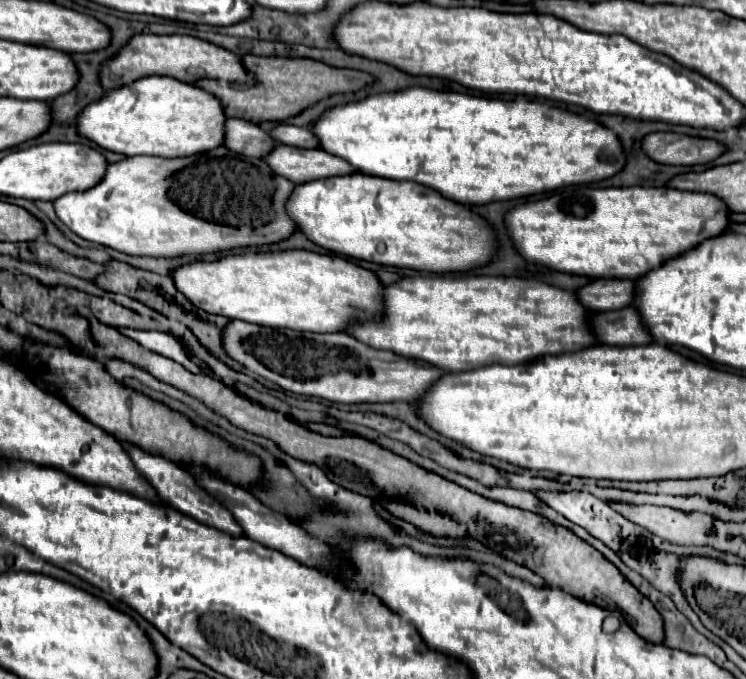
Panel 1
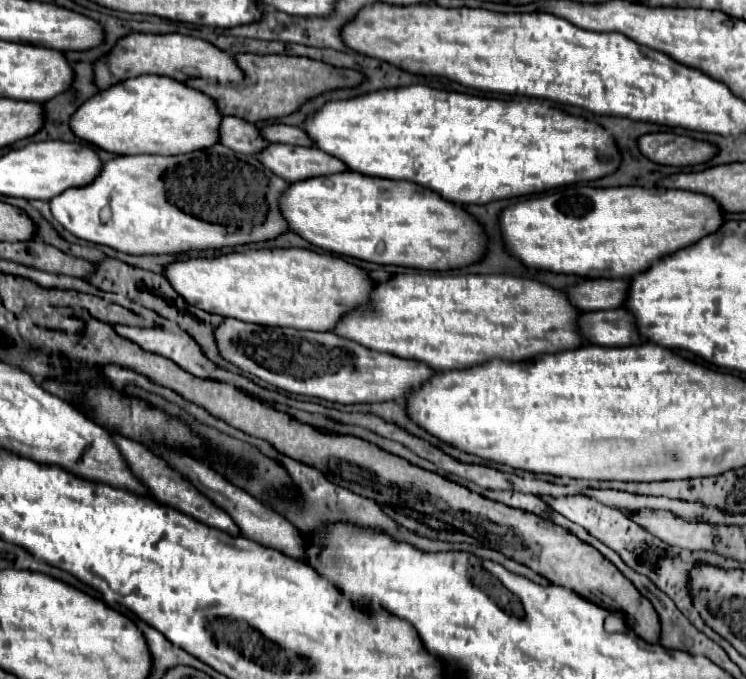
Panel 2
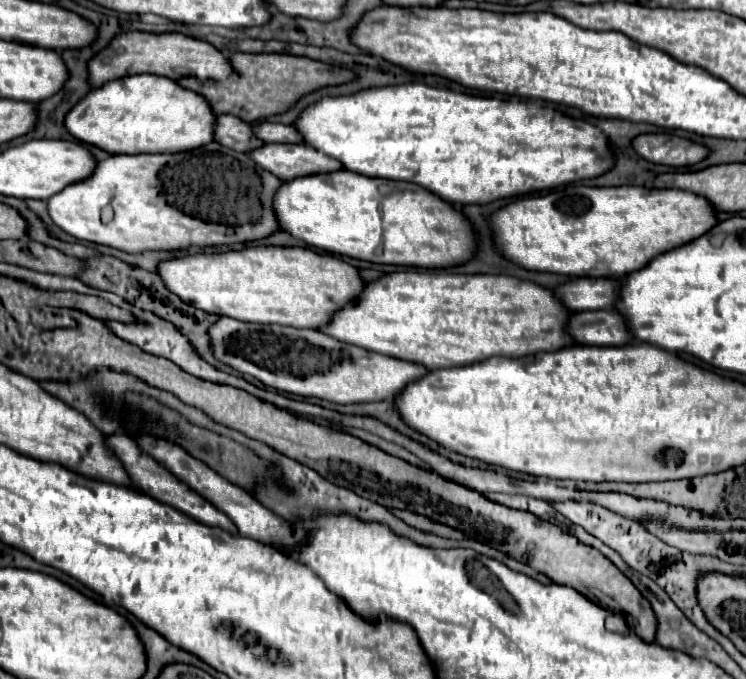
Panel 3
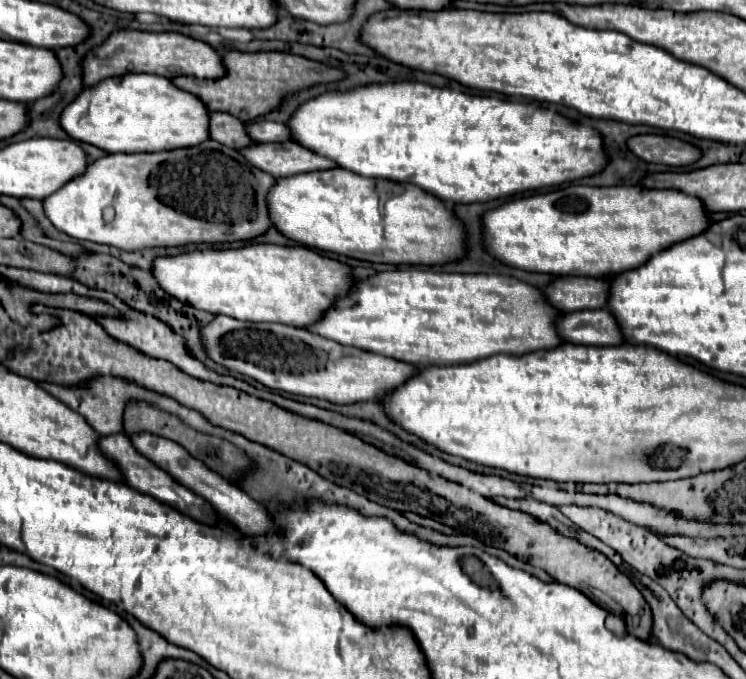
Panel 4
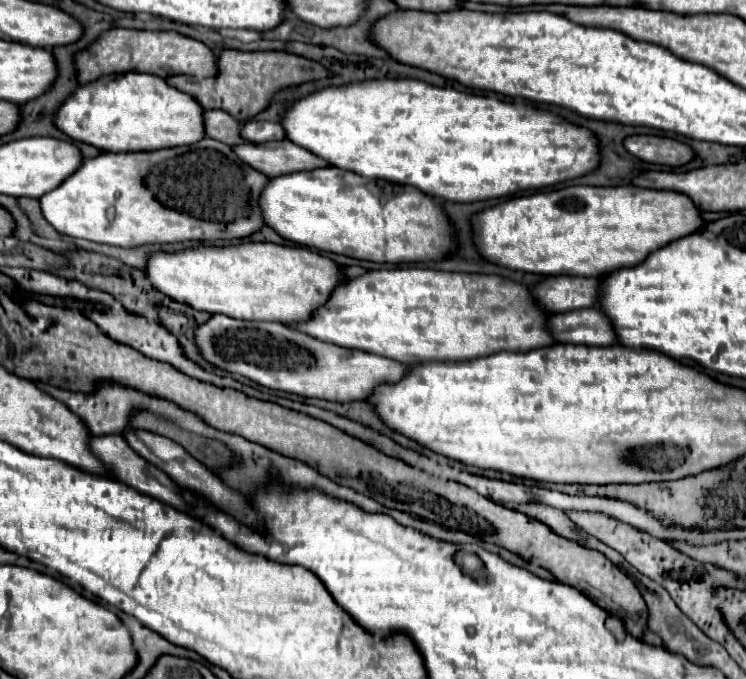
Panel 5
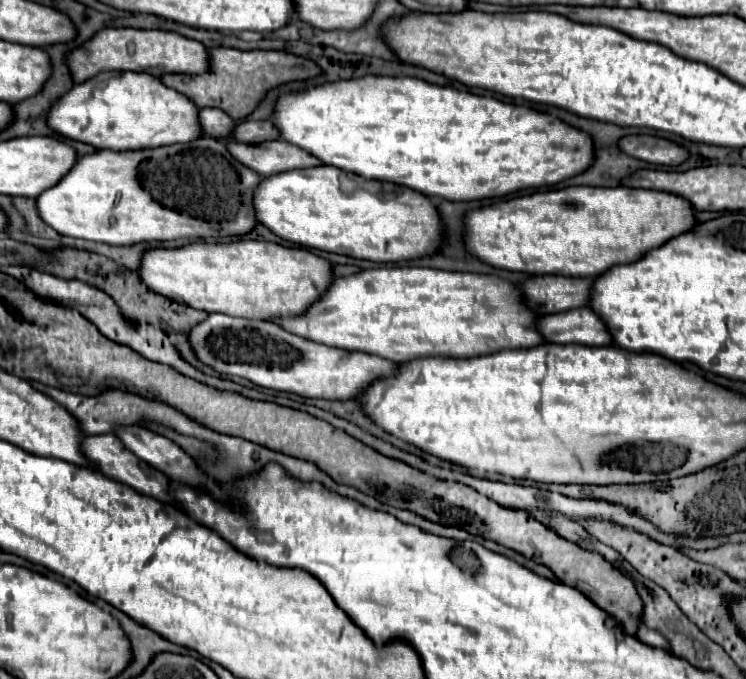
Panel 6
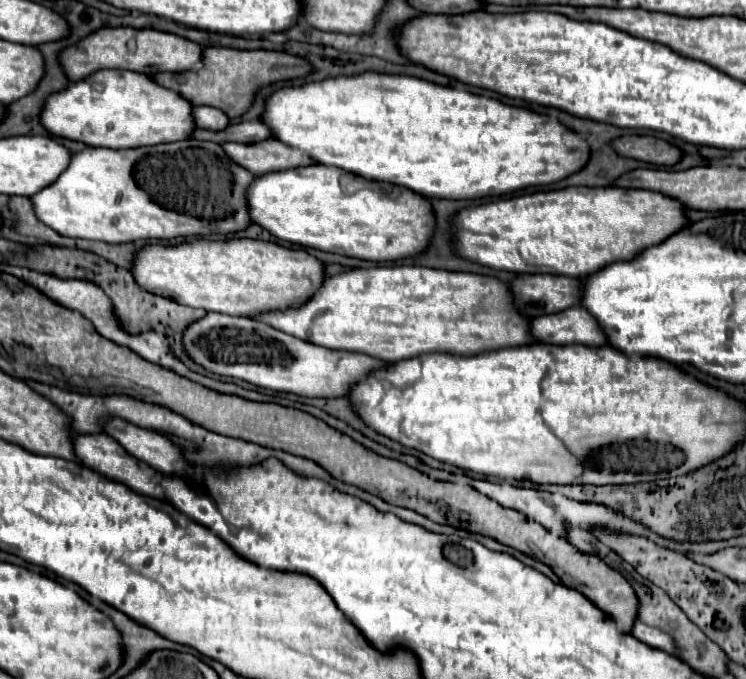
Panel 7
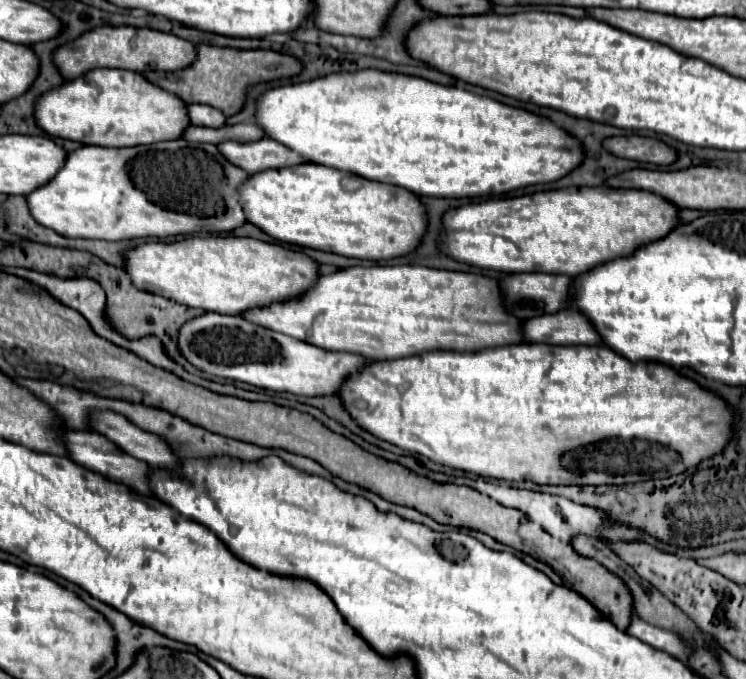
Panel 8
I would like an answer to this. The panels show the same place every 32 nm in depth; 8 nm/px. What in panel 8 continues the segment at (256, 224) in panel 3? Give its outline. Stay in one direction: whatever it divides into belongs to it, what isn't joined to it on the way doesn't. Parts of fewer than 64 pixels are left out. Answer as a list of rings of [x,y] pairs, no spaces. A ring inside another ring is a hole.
[[[172,140],[134,148],[102,148],[82,146],[68,154],[64,168],[48,184],[28,194],[28,206],[36,222],[64,234],[68,238],[92,240],[134,240],[134,238],[166,238],[180,234],[218,234],[240,228],[246,218],[238,202],[238,188],[248,174],[230,164],[216,144]]]

